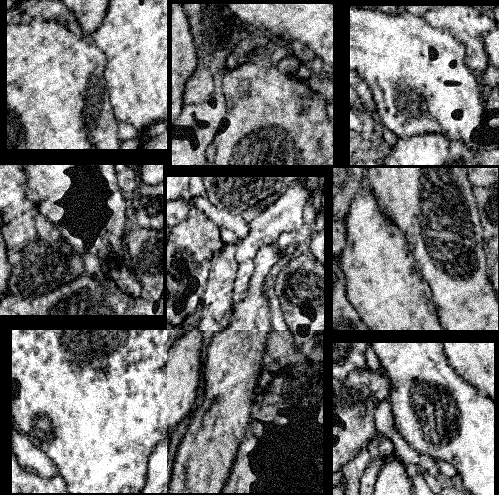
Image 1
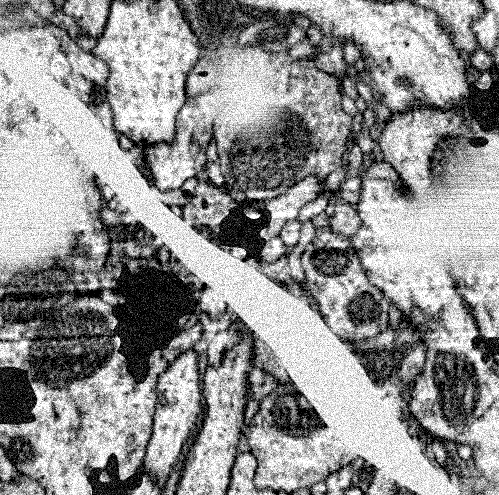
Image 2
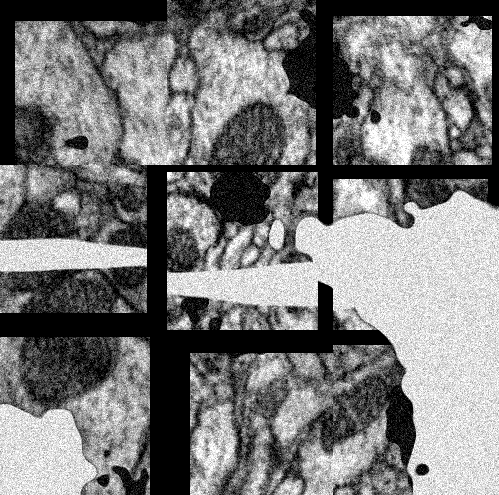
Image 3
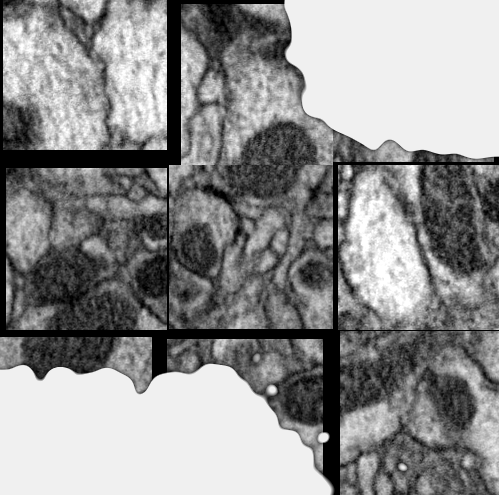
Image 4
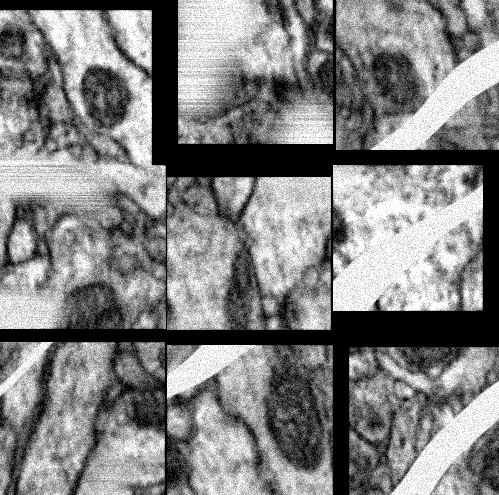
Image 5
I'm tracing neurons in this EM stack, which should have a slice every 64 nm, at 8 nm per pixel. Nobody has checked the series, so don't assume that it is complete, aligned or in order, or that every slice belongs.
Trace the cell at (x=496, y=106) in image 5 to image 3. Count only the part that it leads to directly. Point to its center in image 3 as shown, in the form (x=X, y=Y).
(x=460, y=110)

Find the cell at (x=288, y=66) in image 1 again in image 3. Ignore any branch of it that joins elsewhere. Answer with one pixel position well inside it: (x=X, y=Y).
(x=286, y=39)

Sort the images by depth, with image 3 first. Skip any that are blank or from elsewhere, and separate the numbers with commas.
3, 4, 2, 1, 5

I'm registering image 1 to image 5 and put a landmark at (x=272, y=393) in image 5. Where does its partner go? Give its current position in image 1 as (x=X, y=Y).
(x=426, y=201)

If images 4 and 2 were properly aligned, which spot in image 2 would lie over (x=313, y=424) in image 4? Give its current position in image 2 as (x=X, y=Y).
(x=300, y=437)

